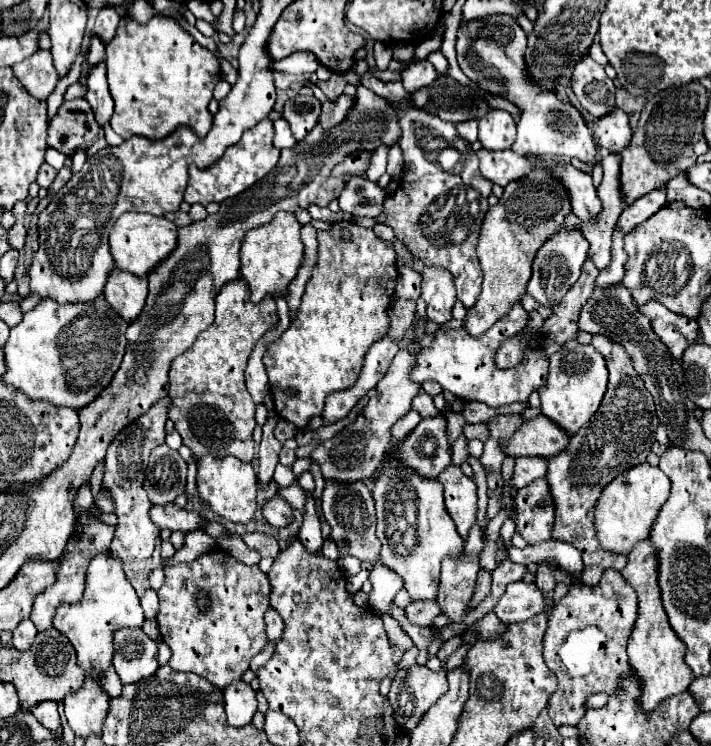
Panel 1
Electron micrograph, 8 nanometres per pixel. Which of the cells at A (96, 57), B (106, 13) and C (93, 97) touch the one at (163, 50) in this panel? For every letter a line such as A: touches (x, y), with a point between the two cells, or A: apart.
A: touches (104, 53)
B: touches (115, 32)
C: touches (109, 91)

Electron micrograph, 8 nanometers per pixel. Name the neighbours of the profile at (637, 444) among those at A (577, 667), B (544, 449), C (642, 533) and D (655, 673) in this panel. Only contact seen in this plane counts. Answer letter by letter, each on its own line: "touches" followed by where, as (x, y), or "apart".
A: touches (599, 580)
B: touches (560, 451)
C: touches (597, 502)
D: touches (626, 562)

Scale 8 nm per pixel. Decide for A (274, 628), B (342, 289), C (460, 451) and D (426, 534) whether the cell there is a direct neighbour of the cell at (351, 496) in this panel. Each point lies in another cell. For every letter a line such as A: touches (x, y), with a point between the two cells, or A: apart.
A: apart
B: apart
C: apart
D: touches (376, 520)

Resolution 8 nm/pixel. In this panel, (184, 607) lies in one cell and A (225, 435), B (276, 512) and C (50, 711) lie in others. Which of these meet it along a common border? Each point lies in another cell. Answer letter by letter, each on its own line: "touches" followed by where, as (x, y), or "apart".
A: apart
B: apart
C: apart

